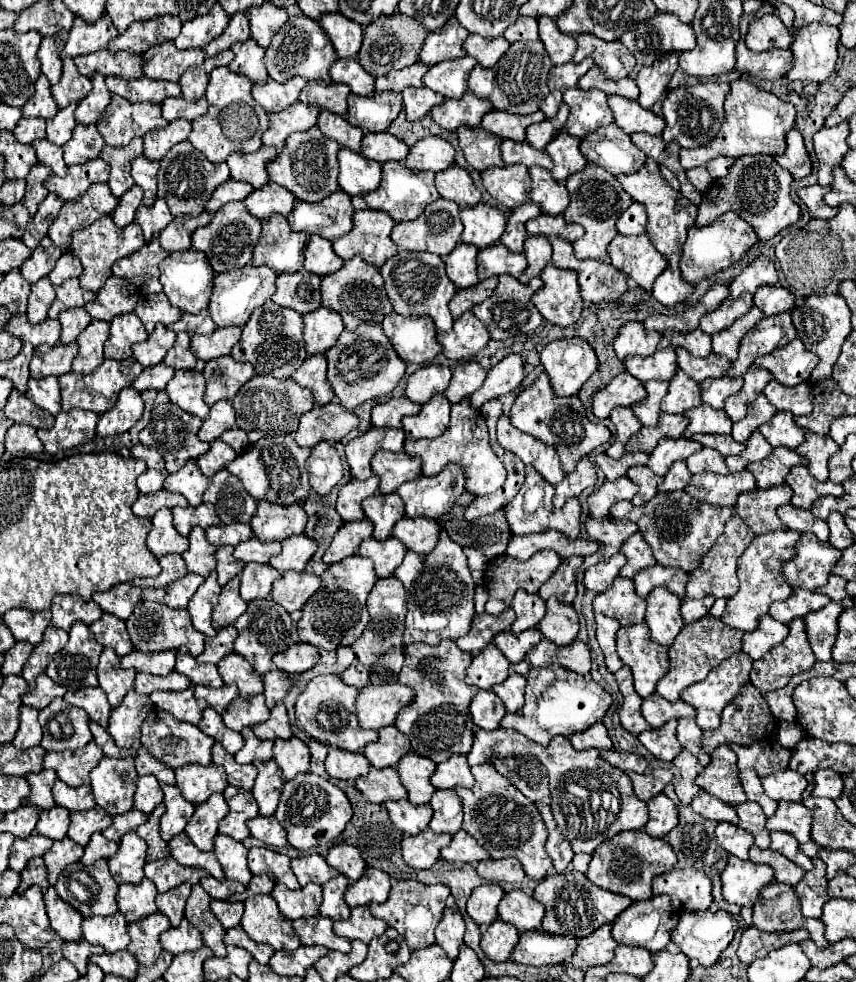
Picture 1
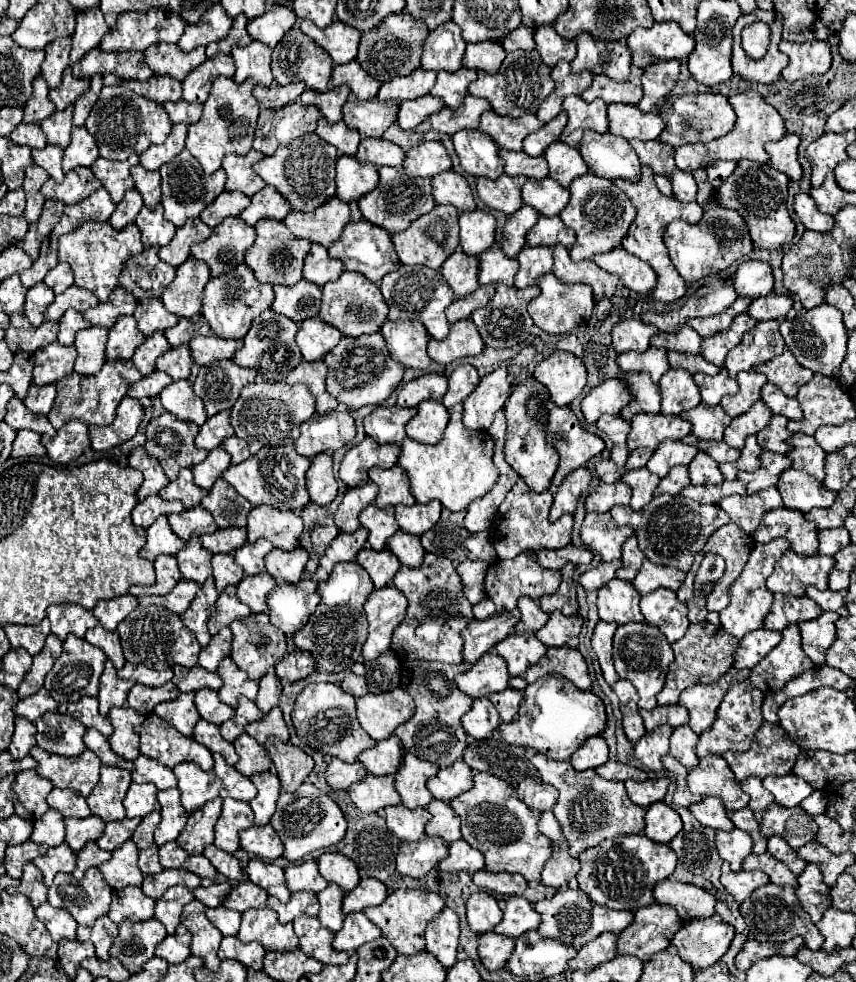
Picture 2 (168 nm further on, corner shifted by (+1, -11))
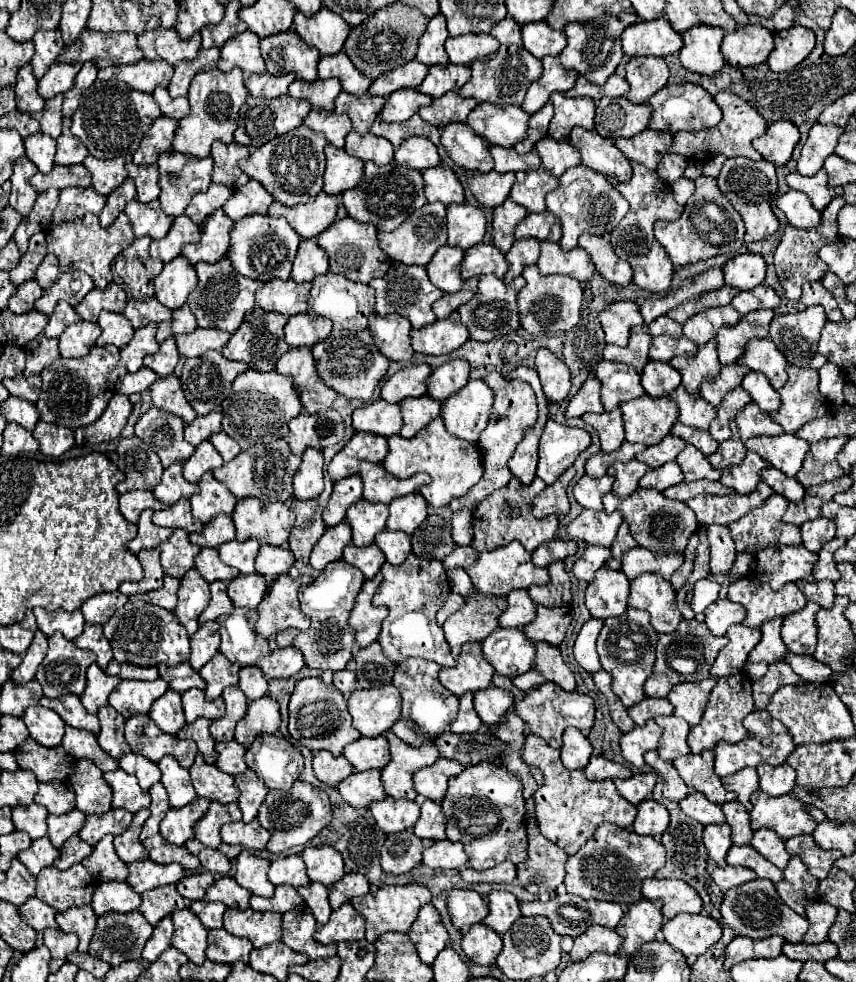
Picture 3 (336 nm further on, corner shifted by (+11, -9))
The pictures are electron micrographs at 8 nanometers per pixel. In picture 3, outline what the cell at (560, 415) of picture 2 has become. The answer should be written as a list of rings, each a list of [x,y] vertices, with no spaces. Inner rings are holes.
[[[548,419],[544,433],[540,437],[540,461],[536,477],[540,477],[544,483],[556,481],[556,469],[568,469],[574,459],[590,447],[590,435],[584,429],[578,427],[566,427],[552,419]]]

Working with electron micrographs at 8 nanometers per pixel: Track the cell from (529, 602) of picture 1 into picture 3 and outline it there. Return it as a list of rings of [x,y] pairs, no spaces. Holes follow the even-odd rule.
[[[512,591],[506,597],[508,609],[500,615],[500,627],[522,629],[536,617],[536,605],[528,597],[528,591]]]

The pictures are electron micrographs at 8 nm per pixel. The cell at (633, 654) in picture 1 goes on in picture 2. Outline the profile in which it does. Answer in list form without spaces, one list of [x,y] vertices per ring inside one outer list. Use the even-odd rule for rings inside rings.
[[[626,623],[620,625],[614,633],[614,649],[612,649],[612,661],[616,667],[616,673],[620,679],[632,681],[636,687],[640,701],[640,709],[654,709],[656,707],[656,695],[664,687],[668,665],[674,661],[674,653],[670,649],[670,643],[666,637],[650,623]]]

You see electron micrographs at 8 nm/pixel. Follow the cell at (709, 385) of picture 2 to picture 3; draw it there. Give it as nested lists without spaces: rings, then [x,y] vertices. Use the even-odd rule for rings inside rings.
[[[710,341],[708,345],[704,345],[704,349],[698,349],[696,357],[676,357],[676,361],[670,361],[670,363],[674,369],[680,371],[682,385],[694,397],[700,395],[700,387],[704,381],[720,375],[716,341]]]

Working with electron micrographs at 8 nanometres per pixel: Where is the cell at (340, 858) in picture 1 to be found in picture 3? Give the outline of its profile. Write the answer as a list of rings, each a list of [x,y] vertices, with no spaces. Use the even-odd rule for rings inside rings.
[[[308,847],[302,853],[302,859],[306,863],[306,871],[310,881],[318,881],[326,887],[332,887],[336,881],[344,877],[344,861],[338,851],[328,847]]]

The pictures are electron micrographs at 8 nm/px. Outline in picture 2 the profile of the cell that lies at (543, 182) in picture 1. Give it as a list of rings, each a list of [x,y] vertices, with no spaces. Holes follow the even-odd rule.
[[[544,177],[544,179],[528,179],[522,187],[522,199],[526,205],[534,207],[540,215],[552,217],[566,207],[570,195],[568,189],[564,189],[558,181]]]

